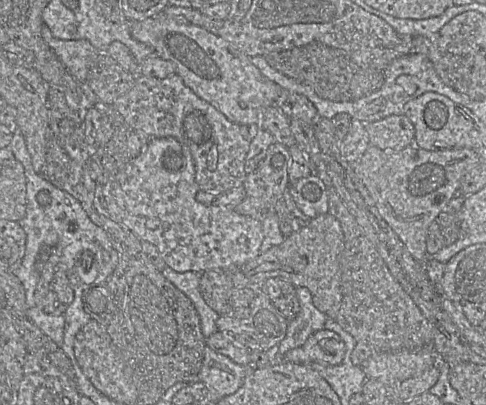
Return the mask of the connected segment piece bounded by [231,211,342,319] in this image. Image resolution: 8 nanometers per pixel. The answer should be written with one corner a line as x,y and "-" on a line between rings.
329,211
309,216
300,229
254,258
231,269
231,285
262,285
268,279
283,278
297,288
307,290
314,305
334,319
341,303
340,256
342,227

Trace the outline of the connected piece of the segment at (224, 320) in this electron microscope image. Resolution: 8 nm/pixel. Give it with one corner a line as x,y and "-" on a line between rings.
263,292
252,306
248,317
222,314
217,329
238,336
254,351
278,348
288,334
288,319

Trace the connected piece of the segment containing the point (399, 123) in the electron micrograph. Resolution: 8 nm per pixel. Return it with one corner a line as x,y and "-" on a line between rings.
403,113
365,121
365,130
374,146
385,149
402,149
414,144
414,131

